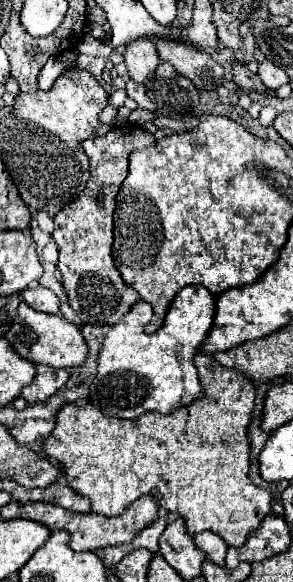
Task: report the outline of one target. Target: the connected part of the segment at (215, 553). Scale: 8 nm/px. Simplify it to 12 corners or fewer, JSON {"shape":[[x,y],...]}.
{"shape":[[212,532],[194,536],[206,560],[224,566],[228,546]]}

